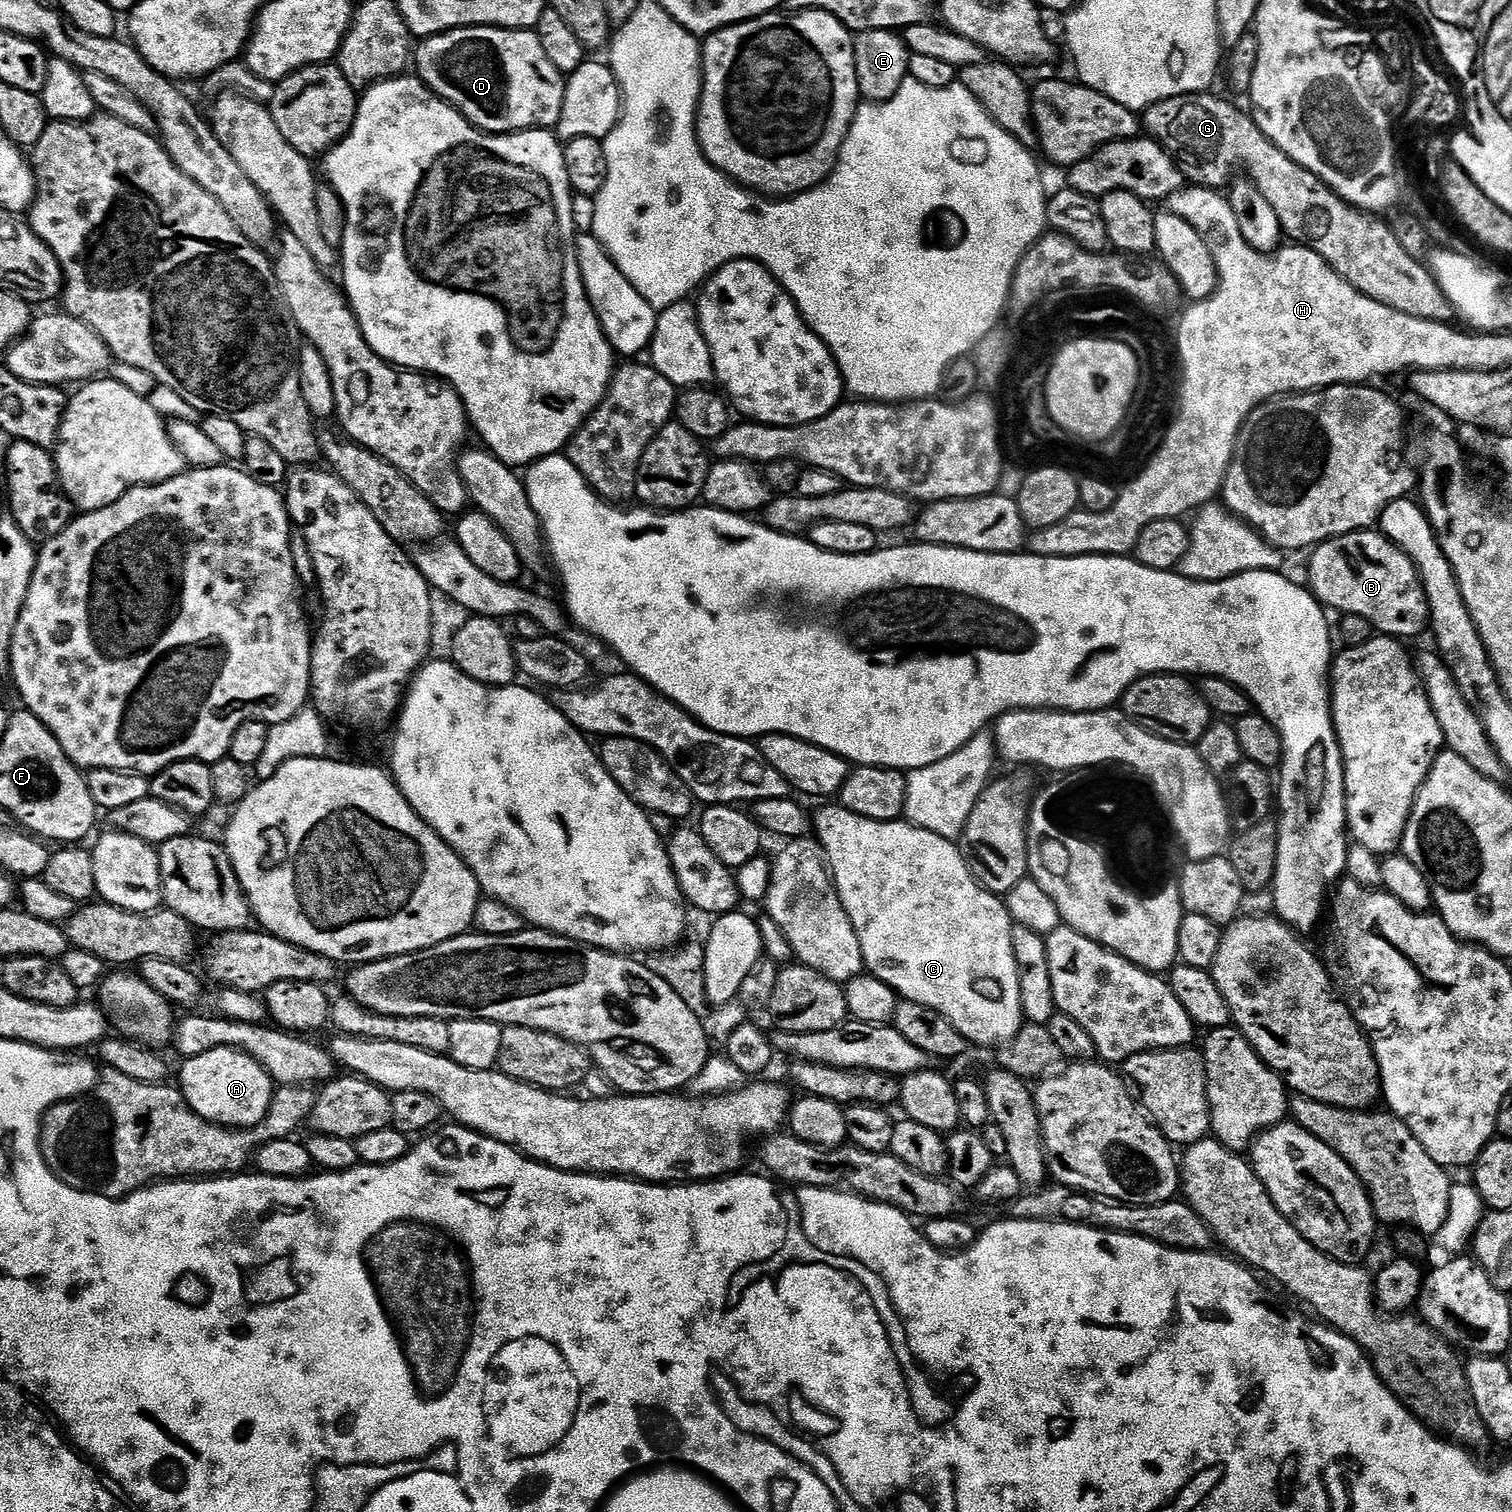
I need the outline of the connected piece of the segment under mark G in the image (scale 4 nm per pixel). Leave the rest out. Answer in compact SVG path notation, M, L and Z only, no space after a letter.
M1212 95L1175 96L1150 105L1142 113L1143 131L1151 139L1158 141L1170 155L1175 156L1177 164L1193 185L1220 190L1224 183L1229 183L1228 168L1235 164L1249 168L1252 171L1249 172L1251 179L1256 181L1262 194L1266 194L1270 206L1278 210L1278 222L1282 222L1284 235L1289 241L1314 250L1342 279L1350 282L1350 286L1374 298L1374 302L1382 302L1382 306L1402 310L1402 314L1410 314L1414 318L1445 322L1453 319L1454 309L1444 297L1435 276L1425 265L1423 268L1419 264L1421 261L1417 257L1403 248L1387 223L1378 224L1374 221L1377 219L1369 213L1354 207L1353 204L1347 204L1333 188L1321 182L1310 170L1298 166L1298 162L1294 162L1285 152L1278 150L1278 146L1274 146L1274 142L1266 138L1266 134L1249 113L1247 116L1242 109L1231 108L1226 101Z

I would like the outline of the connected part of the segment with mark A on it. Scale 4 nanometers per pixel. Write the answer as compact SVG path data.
M236 1048L206 1050L206 1054L187 1057L180 1068L178 1087L186 1102L199 1116L225 1128L249 1128L270 1110L274 1081L253 1056Z

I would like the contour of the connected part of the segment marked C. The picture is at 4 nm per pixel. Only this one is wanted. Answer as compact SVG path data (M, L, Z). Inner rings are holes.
M839 806L824 808L820 813L815 813L814 836L824 848L826 863L831 871L832 880L836 884L836 893L838 898L842 898L842 906L846 906L846 914L858 934L865 969L882 982L889 984L897 997L913 1000L922 1006L930 1006L930 1010L938 1010L943 1016L950 1018L950 1022L954 1022L954 1030L958 1030L958 1034L966 1037L969 1045L999 1046L1008 1040L1013 1040L1020 1027L1026 1023L1022 1010L1022 998L1018 990L1018 966L1014 962L1014 946L1010 942L1010 930L1014 921L1008 912L1007 903L997 893L987 892L972 877L969 861L964 861L963 854L956 849L957 845L930 830L916 828L903 819L871 820Z

